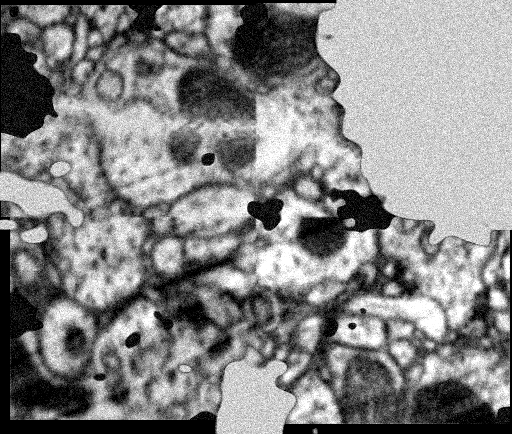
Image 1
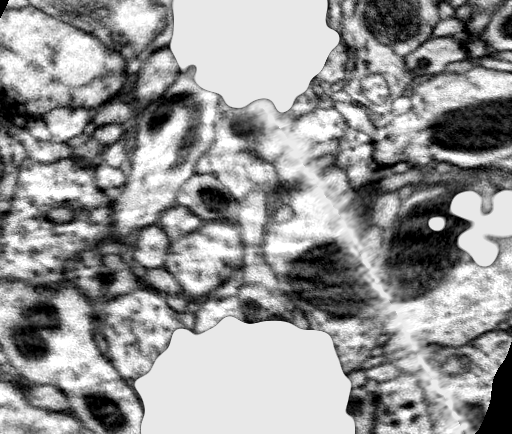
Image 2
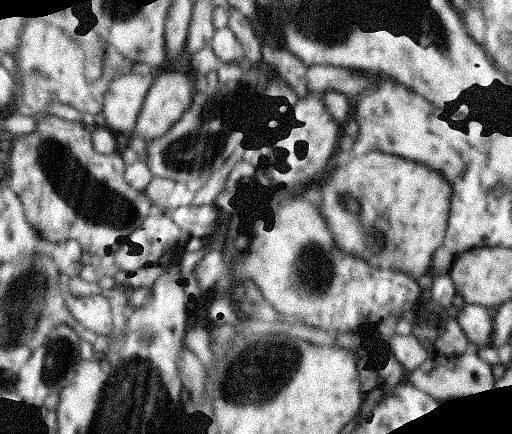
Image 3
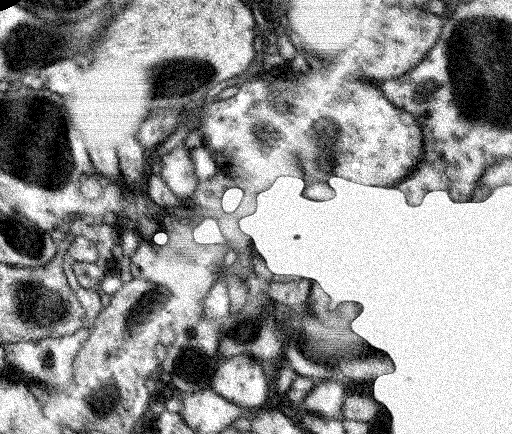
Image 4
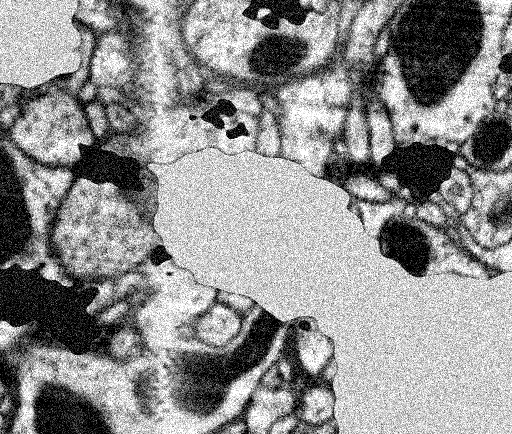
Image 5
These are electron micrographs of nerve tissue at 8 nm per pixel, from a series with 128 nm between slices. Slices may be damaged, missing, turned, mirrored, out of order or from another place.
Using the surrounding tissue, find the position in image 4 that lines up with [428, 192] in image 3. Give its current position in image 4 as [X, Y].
[389, 135]

